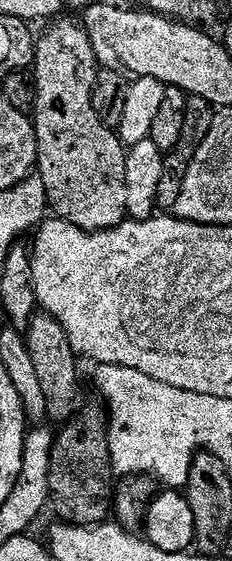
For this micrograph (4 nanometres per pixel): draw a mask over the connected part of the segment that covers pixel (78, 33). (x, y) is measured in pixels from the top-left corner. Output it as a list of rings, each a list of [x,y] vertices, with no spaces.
[[[61,22],[50,23],[53,25],[35,40],[35,63],[31,68],[31,75],[37,82],[37,101],[31,113],[33,129],[37,132],[35,172],[47,190],[49,208],[56,219],[71,222],[85,232],[102,232],[127,219],[127,148],[116,131],[95,114],[93,87],[99,65],[89,35],[80,23],[57,23]]]

